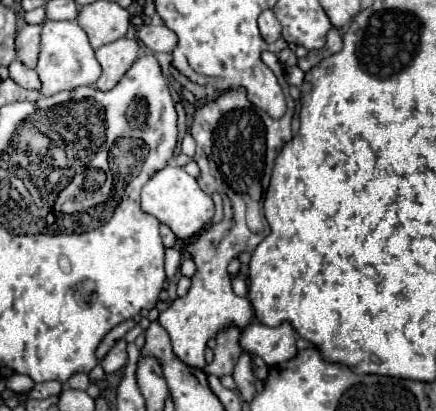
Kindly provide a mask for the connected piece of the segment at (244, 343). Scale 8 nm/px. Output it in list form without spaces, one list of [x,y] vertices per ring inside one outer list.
[[[287,321],[279,327],[249,323],[239,335],[241,349],[259,355],[267,365],[279,365],[293,359],[297,355],[295,341],[295,329]]]

